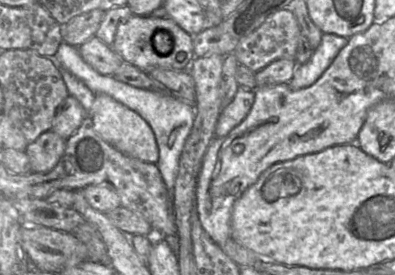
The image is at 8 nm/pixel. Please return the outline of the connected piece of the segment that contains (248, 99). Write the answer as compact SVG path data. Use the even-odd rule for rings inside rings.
M238 88L233 99L222 108L216 122L215 137L224 136L242 122L249 113L254 102L254 91Z

